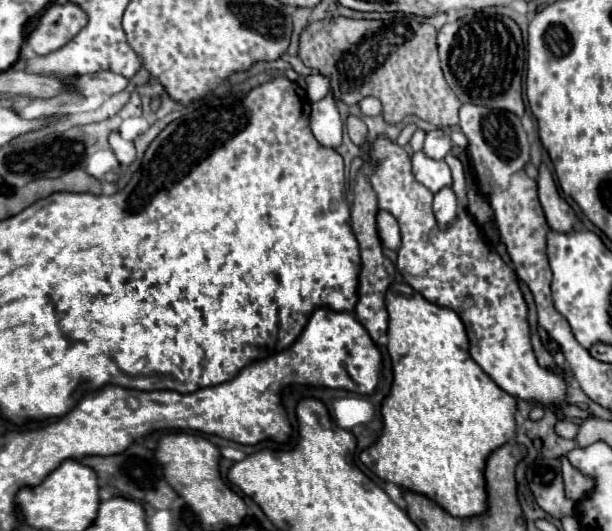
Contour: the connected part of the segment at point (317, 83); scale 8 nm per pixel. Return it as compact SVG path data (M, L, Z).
M311 75L305 79L311 101L319 101L329 93L329 79L325 75Z

